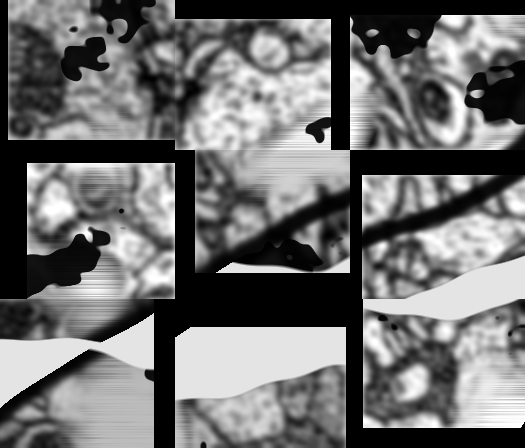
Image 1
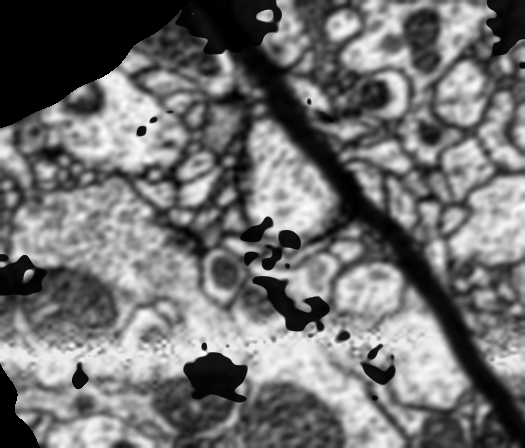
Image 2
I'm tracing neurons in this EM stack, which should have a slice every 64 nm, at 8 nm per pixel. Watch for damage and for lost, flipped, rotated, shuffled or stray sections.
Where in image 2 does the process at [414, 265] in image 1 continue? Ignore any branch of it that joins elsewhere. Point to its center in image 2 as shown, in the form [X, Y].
[480, 278]

